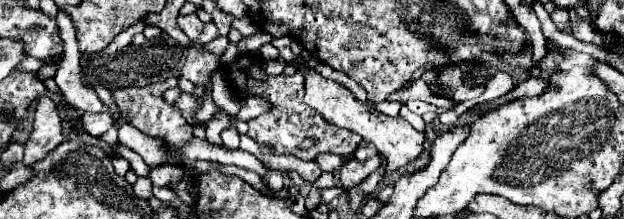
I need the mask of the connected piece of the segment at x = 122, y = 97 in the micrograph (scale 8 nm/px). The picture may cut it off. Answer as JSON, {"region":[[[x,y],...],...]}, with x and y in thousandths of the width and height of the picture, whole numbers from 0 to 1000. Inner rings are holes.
{"region":[[[272,352],[263,379],[247,379],[247,388],[234,388],[234,397],[202,397],[202,406],[179,406],[183,461],[189,470],[192,507],[208,516],[208,571],[221,580],[228,607],[244,616],[244,626],[256,626],[263,635],[269,662],[295,662],[304,626],[308,626],[308,589],[301,571],[298,589],[298,543],[292,534],[288,498],[282,479],[272,479],[260,452],[263,416],[272,397],[285,397],[285,361]]]}

